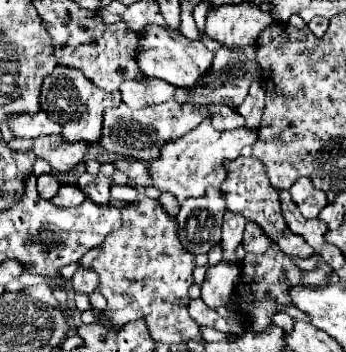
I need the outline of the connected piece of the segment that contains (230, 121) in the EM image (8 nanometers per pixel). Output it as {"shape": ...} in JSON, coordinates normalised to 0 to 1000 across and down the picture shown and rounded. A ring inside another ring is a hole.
{"shape":[[[483,284],[471,295],[454,301],[431,301],[431,307],[408,307],[408,313],[379,313],[367,307],[355,290],[338,307],[309,307],[303,313],[303,335],[298,335],[298,386],[292,386],[292,420],[303,420],[321,438],[338,438],[350,449],[390,449],[390,455],[413,455],[413,426],[419,420],[442,420],[454,426],[460,415],[523,392],[529,381],[540,381],[546,369],[558,369],[564,358],[575,358],[575,347],[587,335],[610,335],[616,358],[627,369],[668,369],[668,364],[691,364],[708,352],[708,341],[697,335],[697,324],[650,295],[627,295],[627,301],[569,301],[569,295],[535,295],[517,301],[506,284]]]}

